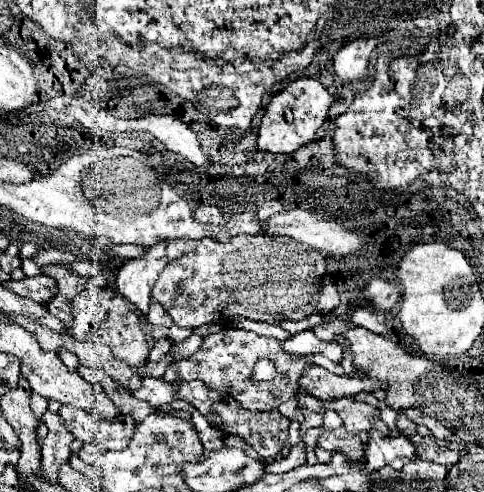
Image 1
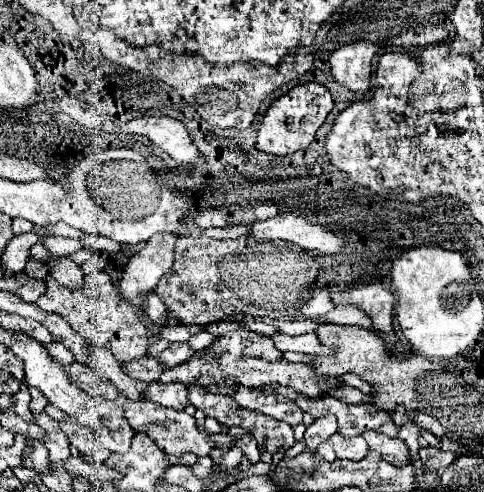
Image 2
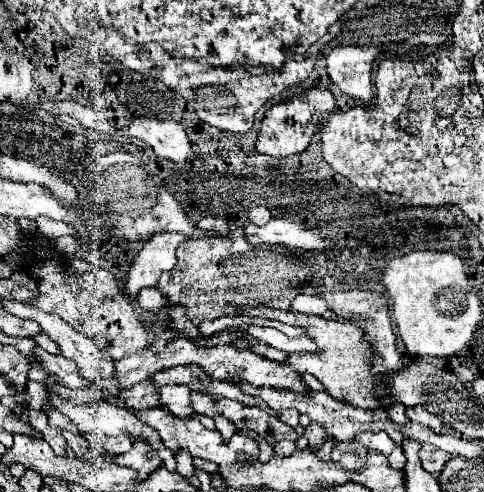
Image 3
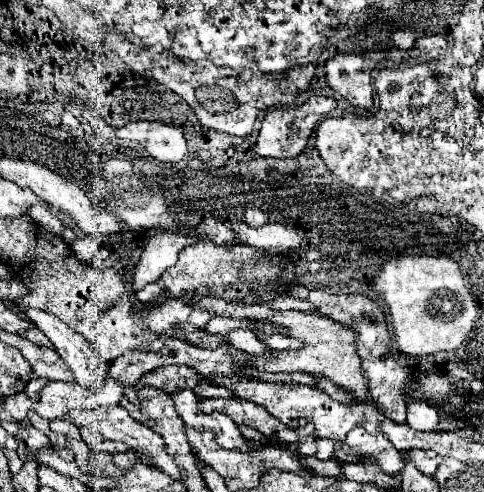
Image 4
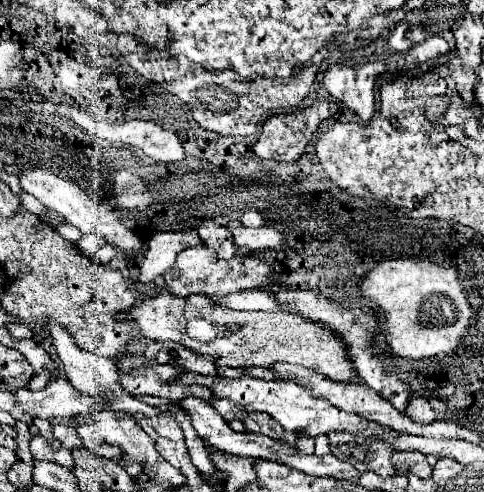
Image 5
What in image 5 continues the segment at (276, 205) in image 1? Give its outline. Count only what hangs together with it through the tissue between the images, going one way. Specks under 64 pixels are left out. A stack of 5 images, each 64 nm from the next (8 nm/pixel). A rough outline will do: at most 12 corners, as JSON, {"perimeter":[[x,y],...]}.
{"perimeter":[[248,210],[242,216],[246,227],[259,228],[265,220],[256,210]]}

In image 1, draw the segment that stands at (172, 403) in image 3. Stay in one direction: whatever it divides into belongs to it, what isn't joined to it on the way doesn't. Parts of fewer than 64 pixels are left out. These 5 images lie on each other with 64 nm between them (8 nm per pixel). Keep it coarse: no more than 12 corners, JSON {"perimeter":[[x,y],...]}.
{"perimeter":[[152,376],[142,378],[132,396],[154,408],[174,402],[180,384]]}

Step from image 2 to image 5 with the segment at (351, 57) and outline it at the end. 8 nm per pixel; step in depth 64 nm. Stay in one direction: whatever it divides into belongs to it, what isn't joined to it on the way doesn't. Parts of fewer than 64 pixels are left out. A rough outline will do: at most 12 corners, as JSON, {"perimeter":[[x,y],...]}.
{"perimeter":[[336,62],[324,86],[362,120],[374,114],[384,62]]}

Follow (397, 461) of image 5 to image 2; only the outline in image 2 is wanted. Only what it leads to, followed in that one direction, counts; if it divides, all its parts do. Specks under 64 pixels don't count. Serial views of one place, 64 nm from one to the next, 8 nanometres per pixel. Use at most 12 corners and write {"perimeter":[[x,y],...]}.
{"perimeter":[[434,446],[420,448],[426,466],[448,468],[456,460],[454,452]]}

